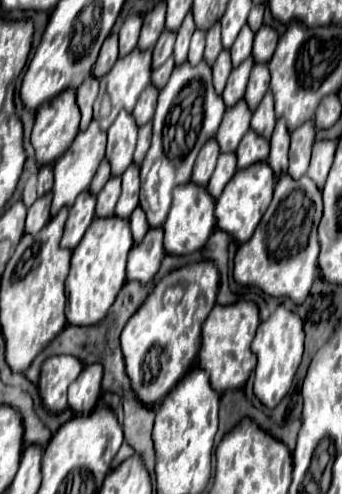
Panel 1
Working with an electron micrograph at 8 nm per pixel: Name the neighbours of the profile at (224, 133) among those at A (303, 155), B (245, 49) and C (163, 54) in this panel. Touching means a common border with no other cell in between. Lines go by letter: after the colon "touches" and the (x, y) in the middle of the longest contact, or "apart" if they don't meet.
A: apart
B: apart
C: apart

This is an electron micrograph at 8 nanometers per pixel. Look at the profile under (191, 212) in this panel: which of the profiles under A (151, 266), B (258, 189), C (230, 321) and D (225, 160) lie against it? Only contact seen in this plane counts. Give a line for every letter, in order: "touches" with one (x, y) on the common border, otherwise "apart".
A: touches (162, 240)
B: touches (214, 213)
C: apart
D: touches (209, 193)

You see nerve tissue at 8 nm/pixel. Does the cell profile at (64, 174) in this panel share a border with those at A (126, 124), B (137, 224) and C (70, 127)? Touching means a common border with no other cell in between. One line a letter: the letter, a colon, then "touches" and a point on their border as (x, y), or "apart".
A: touches (106, 144)
B: apart
C: touches (67, 148)

